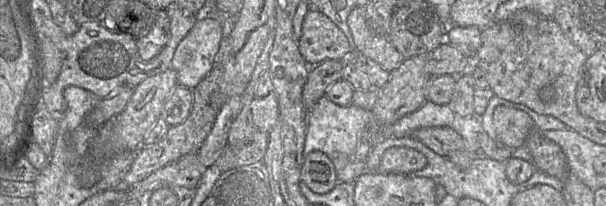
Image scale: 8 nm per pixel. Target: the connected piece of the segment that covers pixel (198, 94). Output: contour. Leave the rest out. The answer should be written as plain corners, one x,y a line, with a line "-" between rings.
222,17
223,37
220,49
215,56
212,70
208,75
193,89
193,105
188,118
182,124
169,126
166,136
156,144
141,147
136,151
136,157
129,170
121,181
120,185
113,189
127,189
135,183
141,181
155,170
172,163
182,156
189,153
197,153
204,140
210,133
218,111
224,101
219,95
219,80
221,79
224,66
228,57
228,44
233,23
236,18

